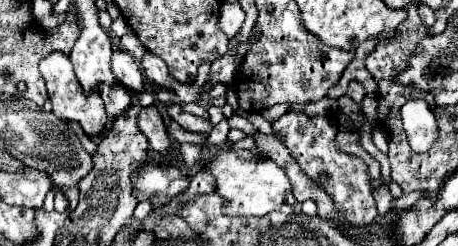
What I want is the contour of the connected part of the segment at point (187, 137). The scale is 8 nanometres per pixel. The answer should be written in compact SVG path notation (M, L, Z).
M167 119L165 125L167 125L167 133L169 133L177 143L203 143L203 139L205 139L205 137L201 137L201 135L195 135L195 133L185 131L185 129L179 127L173 119Z

